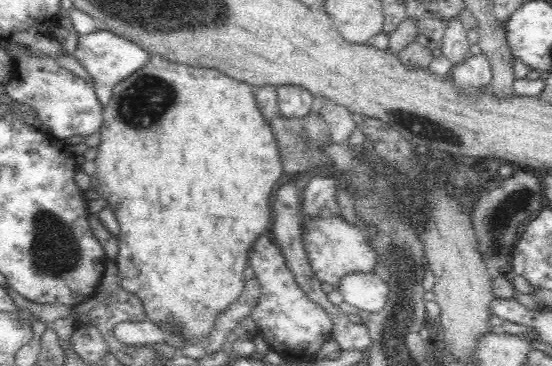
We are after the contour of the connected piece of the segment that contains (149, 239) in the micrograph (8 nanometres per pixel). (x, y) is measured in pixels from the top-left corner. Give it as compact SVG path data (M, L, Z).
M152 55L144 67L130 77L122 78L112 87L111 100L103 108L101 143L95 158L98 185L89 187L84 191L85 195L90 200L105 199L116 213L116 220L120 224L119 254L116 258L120 287L142 302L147 319L156 327L169 325L190 345L200 345L204 339L208 339L218 315L242 295L246 283L244 271L249 265L248 253L260 235L269 234L272 225L268 196L276 180L284 175L284 170L272 127L264 122L251 93L250 85L236 81L216 69L173 63Z

